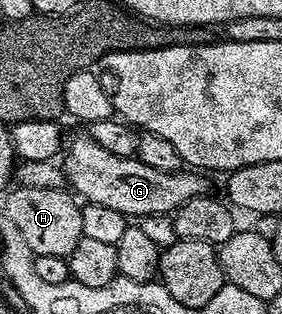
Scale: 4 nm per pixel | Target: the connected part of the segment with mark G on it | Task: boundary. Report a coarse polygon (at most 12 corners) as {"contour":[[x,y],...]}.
{"contour":[[87,134],[62,167],[77,197],[129,218],[175,213],[205,191]]}

